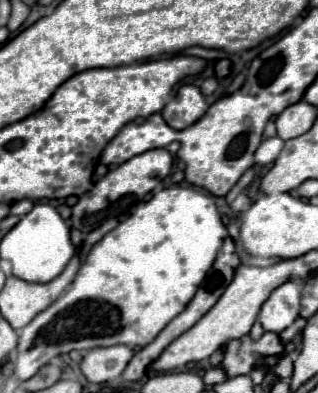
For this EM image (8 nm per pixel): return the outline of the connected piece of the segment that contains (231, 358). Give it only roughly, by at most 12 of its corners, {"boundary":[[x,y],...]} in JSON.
{"boundary":[[249,335],[225,347],[227,377],[249,375],[267,355],[283,353],[279,335]]}

